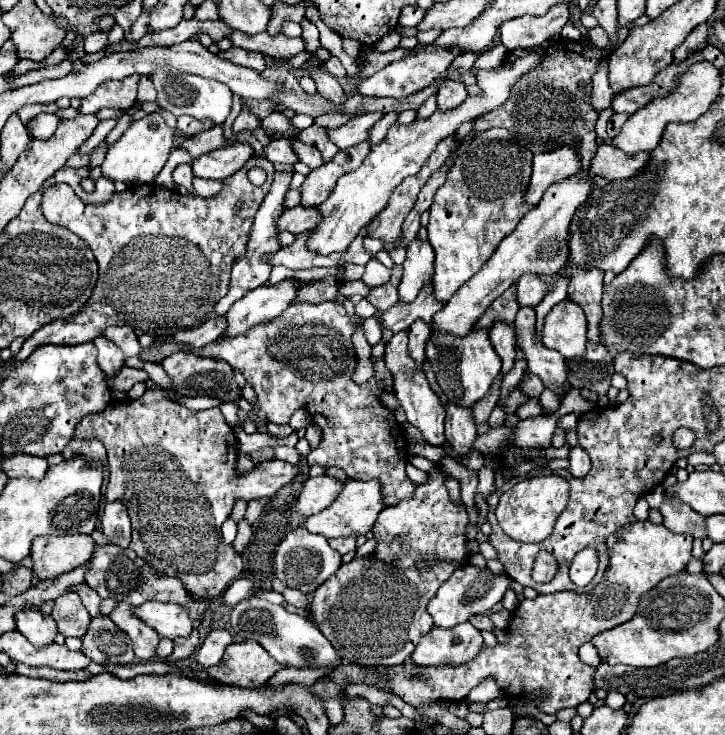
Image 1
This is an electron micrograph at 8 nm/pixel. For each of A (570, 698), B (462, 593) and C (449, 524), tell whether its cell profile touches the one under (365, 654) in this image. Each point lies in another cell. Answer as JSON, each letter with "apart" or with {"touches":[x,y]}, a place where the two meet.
{"A":{"touches":[388,666]},"B":{"touches":[434,594]},"C":{"touches":[414,567]}}

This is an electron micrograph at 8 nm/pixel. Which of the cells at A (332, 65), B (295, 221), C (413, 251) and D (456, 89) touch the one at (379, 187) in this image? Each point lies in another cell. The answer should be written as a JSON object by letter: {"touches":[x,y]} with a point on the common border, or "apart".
{"A":"apart","B":{"touches":[317,221]},"C":"apart","D":{"touches":[455,107]}}

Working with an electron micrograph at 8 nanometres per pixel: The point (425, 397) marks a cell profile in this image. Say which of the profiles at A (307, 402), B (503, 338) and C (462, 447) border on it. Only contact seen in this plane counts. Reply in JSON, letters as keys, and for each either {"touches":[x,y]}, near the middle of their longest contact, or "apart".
{"A":{"touches":[389,372]},"B":"apart","C":{"touches":[444,424]}}

